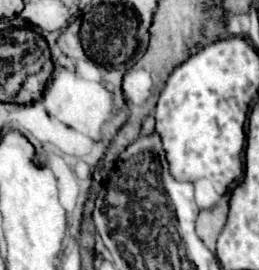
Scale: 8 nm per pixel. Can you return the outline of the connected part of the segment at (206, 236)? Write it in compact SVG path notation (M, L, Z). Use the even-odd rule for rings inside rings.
M222 198L216 206L202 210L196 220L196 232L212 252L216 252L216 240L226 224L226 218L228 218L228 198Z

